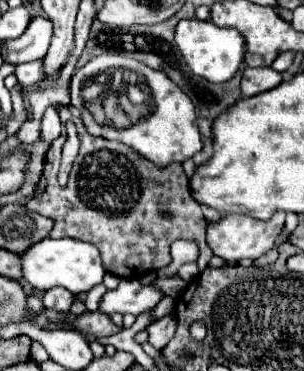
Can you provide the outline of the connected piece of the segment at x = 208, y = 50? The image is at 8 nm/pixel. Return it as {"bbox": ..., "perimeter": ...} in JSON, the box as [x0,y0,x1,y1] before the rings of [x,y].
{"bbox":[175,18,245,82],"perimeter":[[[197,18],[181,20],[177,24],[175,42],[177,42],[187,66],[193,70],[193,74],[197,74],[197,76],[201,76],[209,82],[227,82],[227,80],[231,80],[243,64],[245,40],[233,28],[219,28],[213,22],[201,22]]]}

